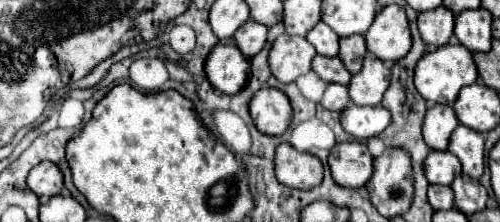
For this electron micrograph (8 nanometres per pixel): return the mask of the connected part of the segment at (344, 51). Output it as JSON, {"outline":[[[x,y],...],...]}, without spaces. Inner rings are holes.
{"outline":[[[355,34],[355,36],[347,36],[347,38],[341,38],[339,42],[339,60],[345,64],[345,68],[355,74],[361,70],[361,62],[363,62],[363,56],[365,56],[367,48],[365,48],[365,38],[361,34]]]}

